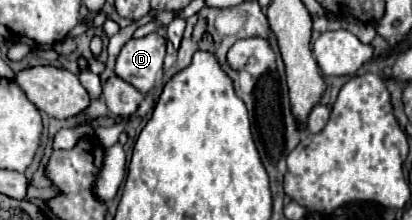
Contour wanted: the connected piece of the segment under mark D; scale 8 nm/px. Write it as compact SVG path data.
M156 33L130 39L116 57L116 75L146 95L154 87L156 75L162 71L164 55L166 39Z

